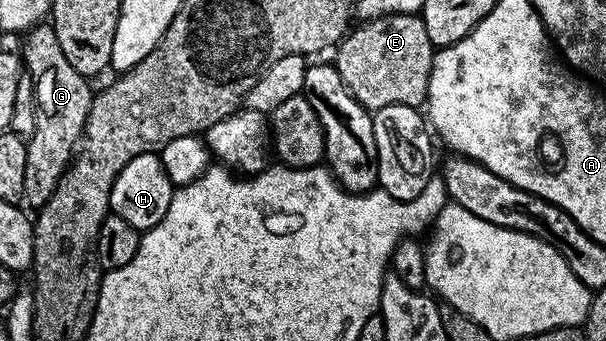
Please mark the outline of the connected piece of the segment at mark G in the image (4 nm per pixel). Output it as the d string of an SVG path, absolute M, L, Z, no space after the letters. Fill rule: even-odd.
M42 22L24 33L25 45L19 48L24 67L37 86L37 121L35 134L27 142L27 178L24 199L40 210L51 198L57 183L65 175L85 133L87 114L93 105L94 89L89 89L90 81L63 55L59 38L55 38L52 23Z

